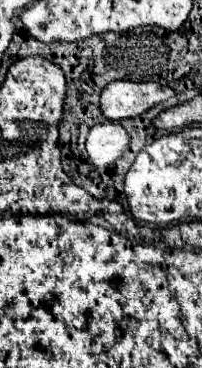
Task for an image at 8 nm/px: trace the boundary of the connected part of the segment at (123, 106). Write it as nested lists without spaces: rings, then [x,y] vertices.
[[[114,80],[102,88],[100,110],[108,120],[134,118],[158,102],[174,96],[174,90],[156,82]]]

